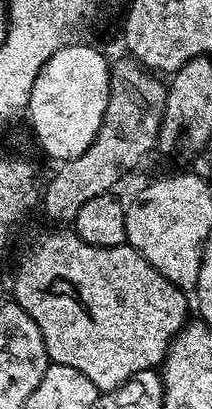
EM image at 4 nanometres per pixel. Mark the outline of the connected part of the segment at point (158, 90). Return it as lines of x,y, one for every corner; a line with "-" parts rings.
124,58
110,66
108,105
94,141
81,156
62,162
46,189
44,186
41,209
57,222
54,224
64,224
61,223
64,219
65,222
71,221
84,202
112,192
115,182
130,169
138,168
142,164
141,159
156,148
168,88
137,60

